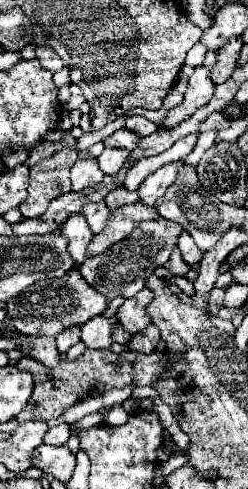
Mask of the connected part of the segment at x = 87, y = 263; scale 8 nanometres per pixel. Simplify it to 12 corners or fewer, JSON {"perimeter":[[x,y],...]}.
{"perimeter":[[140,222],[78,272],[108,304],[170,260],[182,226]]}

